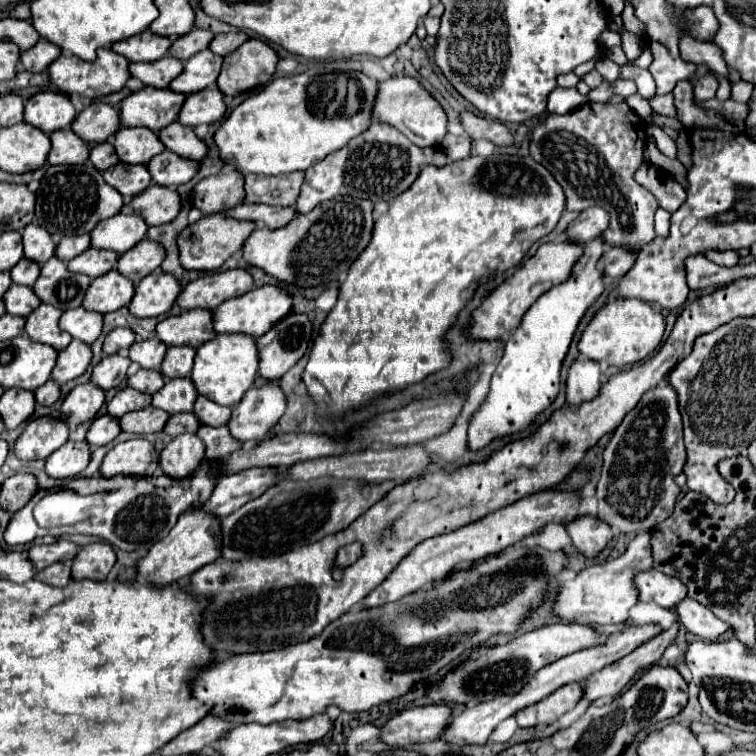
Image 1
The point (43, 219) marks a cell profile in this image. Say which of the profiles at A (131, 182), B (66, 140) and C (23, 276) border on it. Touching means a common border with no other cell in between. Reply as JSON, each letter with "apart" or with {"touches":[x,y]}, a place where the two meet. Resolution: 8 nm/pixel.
{"A":{"touches":[111,185]},"B":{"touches":[68,164]},"C":"apart"}

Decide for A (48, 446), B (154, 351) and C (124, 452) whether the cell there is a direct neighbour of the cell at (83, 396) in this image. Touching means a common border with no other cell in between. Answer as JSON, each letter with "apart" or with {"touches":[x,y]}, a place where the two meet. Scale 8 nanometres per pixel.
{"A":{"touches":[62,420]},"B":"apart","C":"apart"}

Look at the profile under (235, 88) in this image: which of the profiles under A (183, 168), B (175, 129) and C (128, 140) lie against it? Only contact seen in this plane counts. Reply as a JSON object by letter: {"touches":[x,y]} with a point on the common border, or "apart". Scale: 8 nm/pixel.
{"A":"apart","B":"apart","C":"apart"}

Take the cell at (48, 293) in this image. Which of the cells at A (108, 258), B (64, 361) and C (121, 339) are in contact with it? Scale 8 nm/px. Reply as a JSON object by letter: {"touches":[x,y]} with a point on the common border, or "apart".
{"A":{"touches":[76,272]},"B":"apart","C":"apart"}

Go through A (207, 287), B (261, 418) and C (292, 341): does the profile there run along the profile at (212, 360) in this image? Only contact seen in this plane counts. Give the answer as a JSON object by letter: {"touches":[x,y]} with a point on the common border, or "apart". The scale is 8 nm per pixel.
{"A":"apart","B":{"touches":[243,396]},"C":{"touches":[257,355]}}

